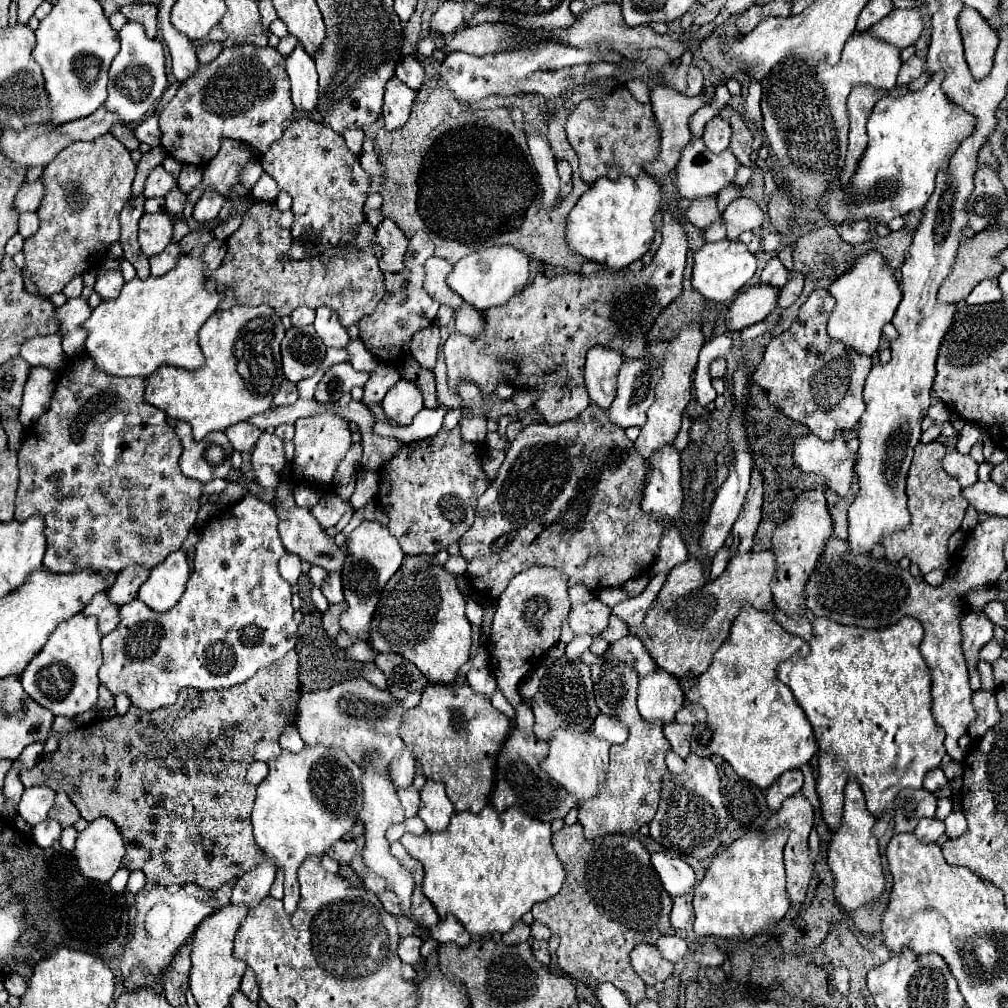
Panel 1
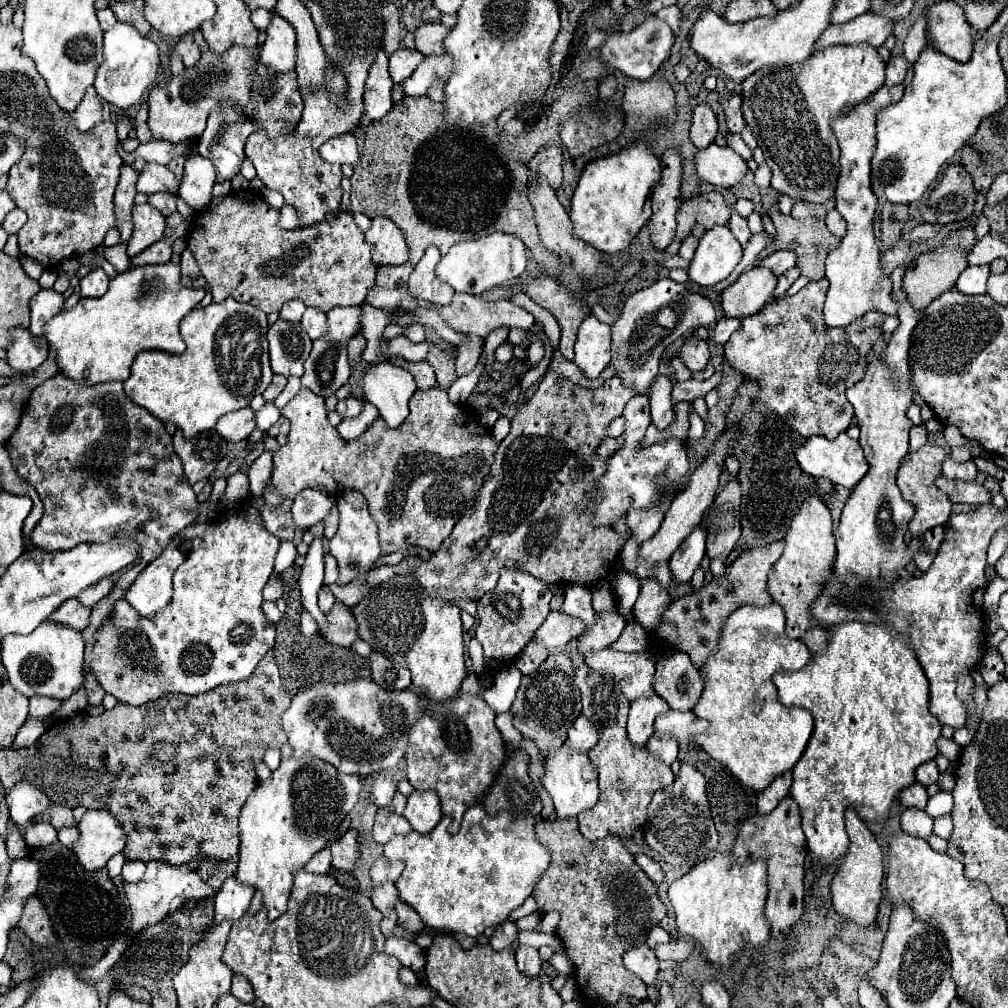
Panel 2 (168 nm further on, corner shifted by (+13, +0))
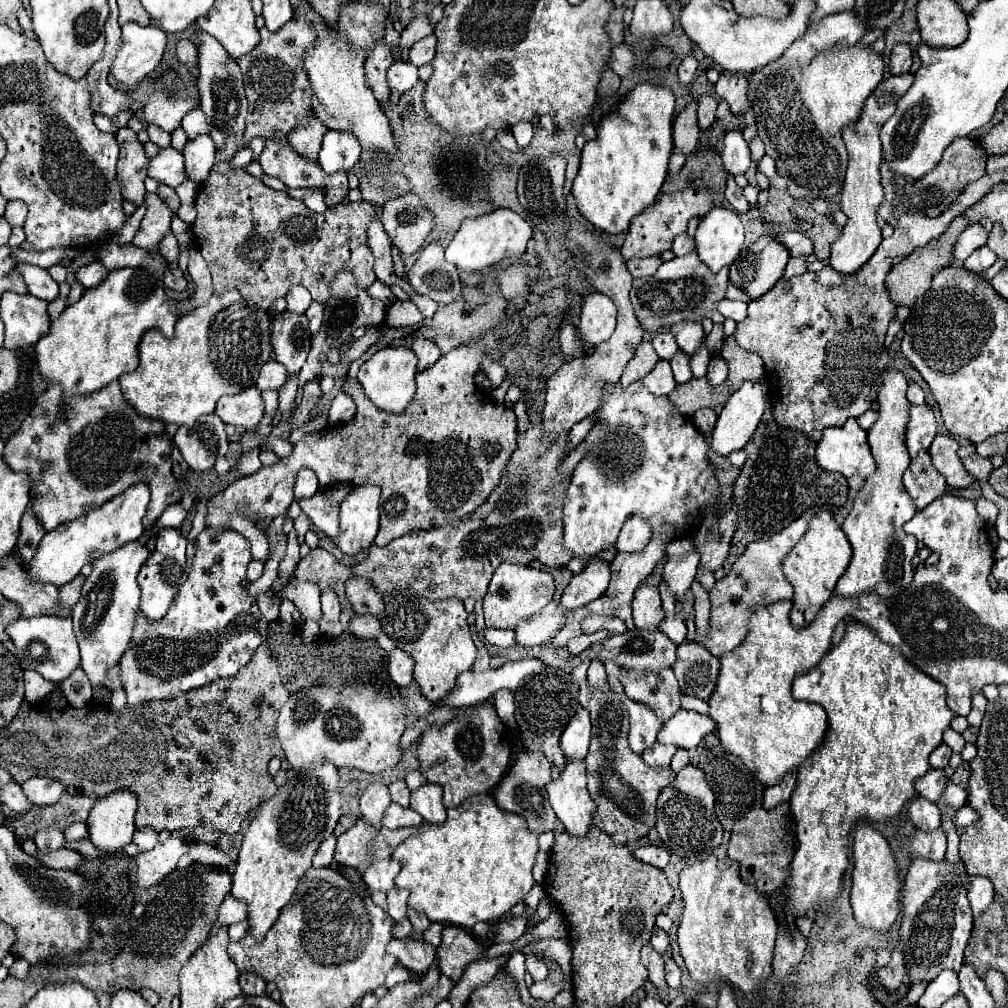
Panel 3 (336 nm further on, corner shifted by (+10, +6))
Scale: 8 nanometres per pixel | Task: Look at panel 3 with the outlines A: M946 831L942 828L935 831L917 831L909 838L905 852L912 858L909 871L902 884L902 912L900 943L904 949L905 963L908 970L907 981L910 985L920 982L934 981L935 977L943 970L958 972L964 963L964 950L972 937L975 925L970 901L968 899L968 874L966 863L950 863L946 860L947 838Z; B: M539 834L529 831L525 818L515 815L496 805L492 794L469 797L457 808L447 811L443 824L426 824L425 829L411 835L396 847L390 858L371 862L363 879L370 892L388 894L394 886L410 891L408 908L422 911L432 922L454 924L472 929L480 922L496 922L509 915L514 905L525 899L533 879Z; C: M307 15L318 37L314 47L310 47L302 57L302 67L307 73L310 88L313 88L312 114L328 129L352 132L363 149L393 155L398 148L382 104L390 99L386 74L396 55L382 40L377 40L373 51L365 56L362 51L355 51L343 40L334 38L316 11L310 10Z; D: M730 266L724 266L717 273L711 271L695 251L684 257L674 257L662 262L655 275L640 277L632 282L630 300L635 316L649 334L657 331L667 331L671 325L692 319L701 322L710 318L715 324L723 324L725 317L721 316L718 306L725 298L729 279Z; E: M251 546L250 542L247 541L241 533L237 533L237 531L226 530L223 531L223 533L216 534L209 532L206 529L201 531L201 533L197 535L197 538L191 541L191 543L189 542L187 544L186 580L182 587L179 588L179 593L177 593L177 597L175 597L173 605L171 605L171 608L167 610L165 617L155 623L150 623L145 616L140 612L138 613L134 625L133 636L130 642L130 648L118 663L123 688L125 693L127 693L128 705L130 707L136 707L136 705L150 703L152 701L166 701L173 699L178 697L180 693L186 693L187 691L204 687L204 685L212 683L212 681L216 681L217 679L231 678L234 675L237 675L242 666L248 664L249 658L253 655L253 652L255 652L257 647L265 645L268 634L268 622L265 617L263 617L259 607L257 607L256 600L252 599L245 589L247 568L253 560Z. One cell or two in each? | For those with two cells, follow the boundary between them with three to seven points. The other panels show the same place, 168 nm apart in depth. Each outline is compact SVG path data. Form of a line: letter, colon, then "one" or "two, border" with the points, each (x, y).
A: two, border (912, 860), (916, 856), (925, 856), (938, 861), (945, 860)
B: two, border (390, 858), (393, 857), (399, 863), (399, 871), (394, 878), (395, 885)
C: two, border (366, 56), (363, 64), (365, 80), (374, 97), (381, 104)
D: one
E: one

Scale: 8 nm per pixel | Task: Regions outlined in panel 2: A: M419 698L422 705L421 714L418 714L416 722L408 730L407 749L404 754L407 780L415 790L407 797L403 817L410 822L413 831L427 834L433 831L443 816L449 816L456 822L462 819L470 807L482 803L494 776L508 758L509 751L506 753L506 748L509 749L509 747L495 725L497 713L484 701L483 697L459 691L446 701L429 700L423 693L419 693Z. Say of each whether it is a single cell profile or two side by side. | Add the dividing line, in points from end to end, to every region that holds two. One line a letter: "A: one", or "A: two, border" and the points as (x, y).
A: two, border (415, 790), (432, 789), (437, 795), (443, 815)

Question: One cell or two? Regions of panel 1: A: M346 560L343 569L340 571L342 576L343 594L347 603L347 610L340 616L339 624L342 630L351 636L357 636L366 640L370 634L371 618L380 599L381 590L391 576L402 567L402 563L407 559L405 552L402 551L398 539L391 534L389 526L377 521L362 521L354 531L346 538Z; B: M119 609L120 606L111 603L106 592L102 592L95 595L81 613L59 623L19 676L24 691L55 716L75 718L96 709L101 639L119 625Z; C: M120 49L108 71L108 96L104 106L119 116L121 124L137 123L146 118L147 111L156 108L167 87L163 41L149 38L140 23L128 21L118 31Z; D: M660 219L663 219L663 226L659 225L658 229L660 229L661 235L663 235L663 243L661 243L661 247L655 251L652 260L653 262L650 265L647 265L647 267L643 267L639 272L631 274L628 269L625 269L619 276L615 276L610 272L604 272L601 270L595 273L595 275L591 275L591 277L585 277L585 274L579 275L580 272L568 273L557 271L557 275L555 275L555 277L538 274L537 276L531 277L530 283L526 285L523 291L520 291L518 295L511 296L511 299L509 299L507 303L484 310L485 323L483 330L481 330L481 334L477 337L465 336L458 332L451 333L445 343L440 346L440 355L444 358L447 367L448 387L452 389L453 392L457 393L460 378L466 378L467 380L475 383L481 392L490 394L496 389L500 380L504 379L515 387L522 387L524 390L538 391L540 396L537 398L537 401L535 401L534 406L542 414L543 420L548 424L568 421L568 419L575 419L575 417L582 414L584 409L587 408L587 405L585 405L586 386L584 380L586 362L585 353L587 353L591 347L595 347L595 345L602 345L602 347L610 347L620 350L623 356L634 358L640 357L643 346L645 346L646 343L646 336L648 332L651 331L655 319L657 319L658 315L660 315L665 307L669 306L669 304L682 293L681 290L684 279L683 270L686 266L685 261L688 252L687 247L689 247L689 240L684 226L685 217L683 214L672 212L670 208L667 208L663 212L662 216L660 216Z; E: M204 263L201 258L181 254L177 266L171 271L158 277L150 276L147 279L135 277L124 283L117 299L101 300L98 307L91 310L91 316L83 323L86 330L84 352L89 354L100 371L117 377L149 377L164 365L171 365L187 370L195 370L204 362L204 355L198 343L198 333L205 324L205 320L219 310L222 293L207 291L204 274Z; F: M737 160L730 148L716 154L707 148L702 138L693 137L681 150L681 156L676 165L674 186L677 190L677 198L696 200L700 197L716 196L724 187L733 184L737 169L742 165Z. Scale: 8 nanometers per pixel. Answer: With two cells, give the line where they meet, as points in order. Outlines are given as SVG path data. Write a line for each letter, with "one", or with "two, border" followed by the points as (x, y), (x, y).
A: one
B: two, border (81, 614), (91, 615), (97, 621), (98, 632), (102, 635)
C: one
D: one
E: one
F: one

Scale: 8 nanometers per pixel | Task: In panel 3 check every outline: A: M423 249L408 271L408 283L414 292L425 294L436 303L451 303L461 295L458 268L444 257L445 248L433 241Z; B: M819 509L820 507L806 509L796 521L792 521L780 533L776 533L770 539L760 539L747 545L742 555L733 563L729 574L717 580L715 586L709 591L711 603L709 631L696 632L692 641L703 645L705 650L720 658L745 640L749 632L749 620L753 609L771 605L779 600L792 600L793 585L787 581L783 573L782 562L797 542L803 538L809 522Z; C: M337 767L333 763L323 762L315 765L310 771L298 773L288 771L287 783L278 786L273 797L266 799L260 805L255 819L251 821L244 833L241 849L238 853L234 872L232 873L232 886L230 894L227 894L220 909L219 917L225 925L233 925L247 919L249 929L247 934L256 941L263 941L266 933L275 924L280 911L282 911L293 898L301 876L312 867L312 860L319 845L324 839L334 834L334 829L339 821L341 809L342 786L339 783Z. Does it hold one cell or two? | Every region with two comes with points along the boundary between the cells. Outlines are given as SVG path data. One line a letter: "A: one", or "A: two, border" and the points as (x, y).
A: one
B: one
C: two, border (229, 894), (232, 894), (244, 904), (247, 918)

